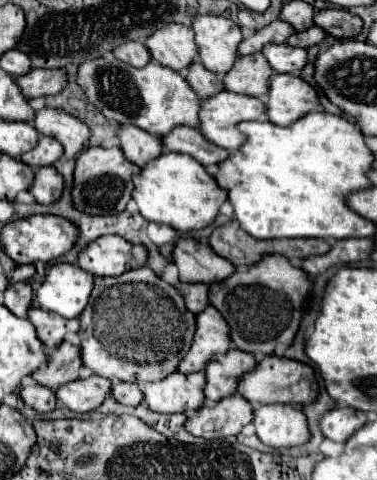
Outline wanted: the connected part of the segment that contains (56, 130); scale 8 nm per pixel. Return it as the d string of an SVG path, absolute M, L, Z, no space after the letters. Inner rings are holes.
M44 107L42 111L36 111L32 125L38 129L38 133L56 137L64 147L66 159L76 157L90 137L90 129L86 127L86 123L82 123L80 119L72 117L66 111L52 107Z

